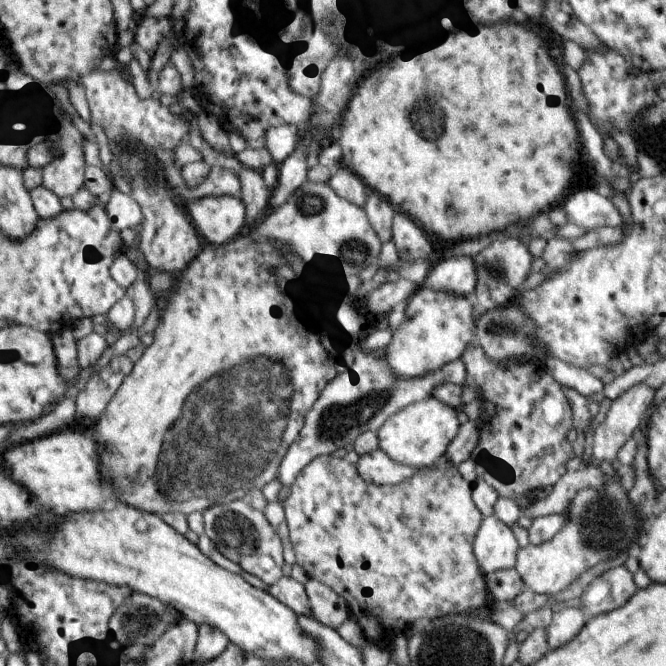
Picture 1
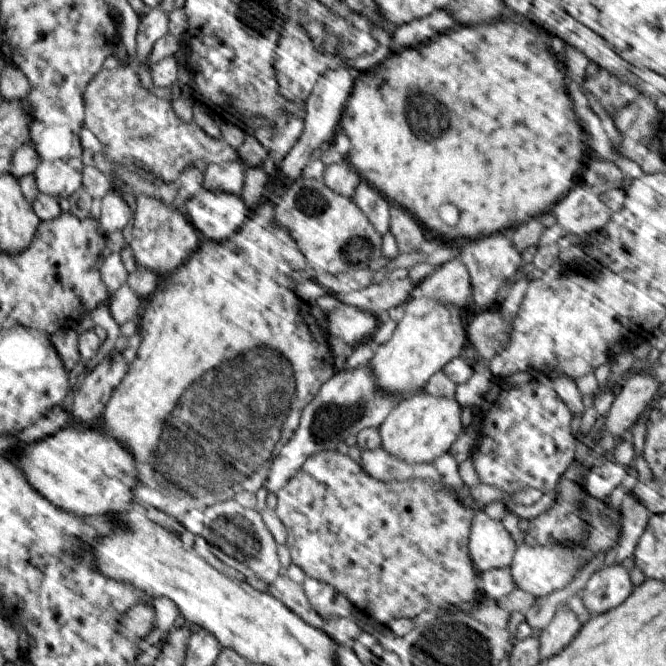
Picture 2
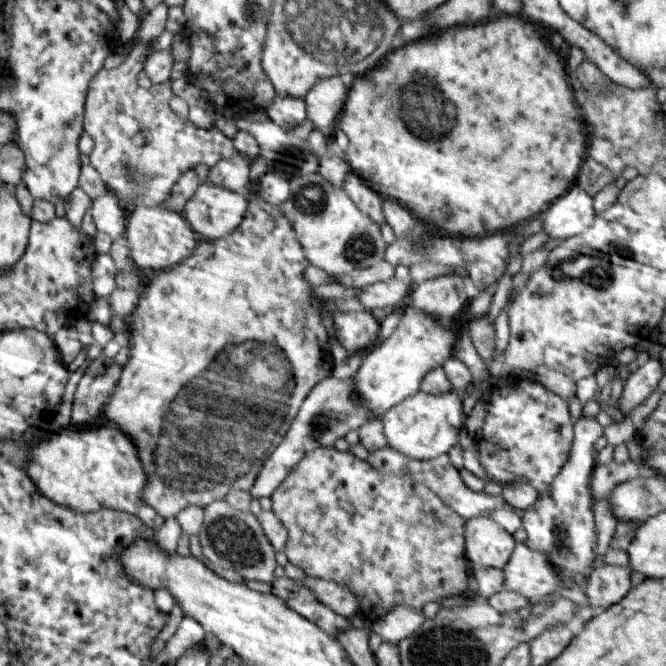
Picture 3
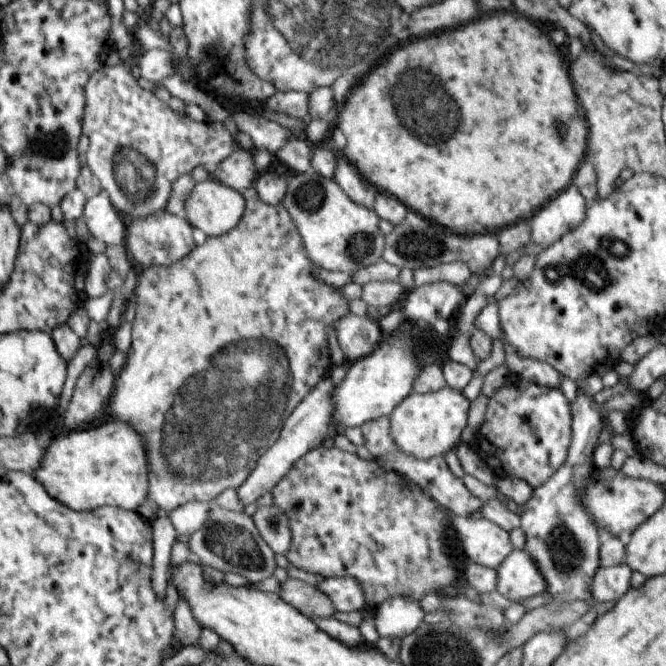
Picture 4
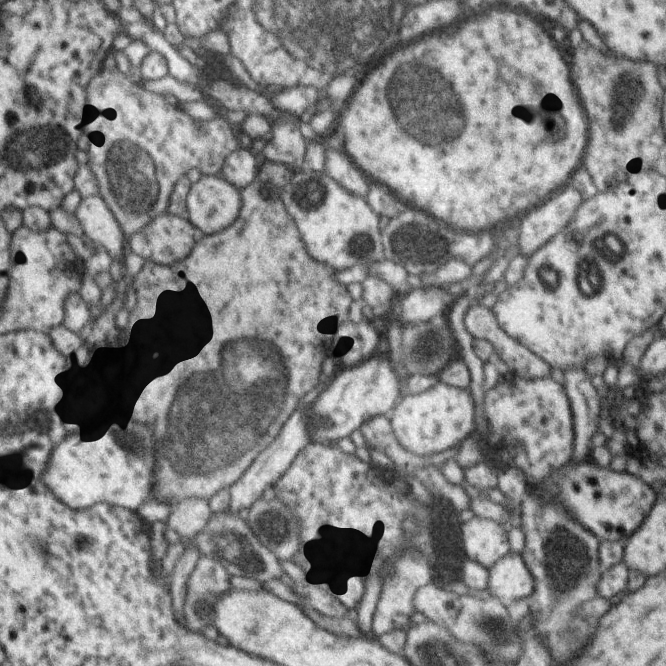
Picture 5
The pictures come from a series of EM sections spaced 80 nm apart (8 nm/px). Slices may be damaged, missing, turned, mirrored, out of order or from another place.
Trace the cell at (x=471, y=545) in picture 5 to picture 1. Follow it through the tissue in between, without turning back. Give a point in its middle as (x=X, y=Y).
(x=496, y=549)

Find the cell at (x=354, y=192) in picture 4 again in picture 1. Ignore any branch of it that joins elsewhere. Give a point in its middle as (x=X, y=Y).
(x=381, y=213)

